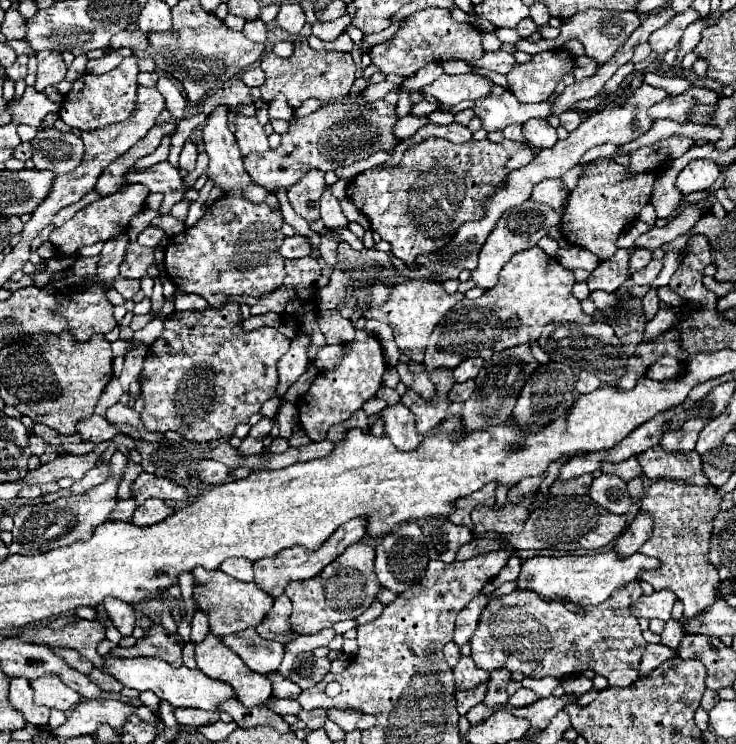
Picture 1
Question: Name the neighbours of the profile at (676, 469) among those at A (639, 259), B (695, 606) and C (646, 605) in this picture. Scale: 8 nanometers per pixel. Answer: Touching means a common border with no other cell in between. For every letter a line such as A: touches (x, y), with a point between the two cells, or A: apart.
A: apart
B: touches (681, 482)
C: apart

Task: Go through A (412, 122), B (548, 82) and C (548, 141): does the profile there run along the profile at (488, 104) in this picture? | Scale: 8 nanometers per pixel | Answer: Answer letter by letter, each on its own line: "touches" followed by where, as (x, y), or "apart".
A: apart
B: touches (522, 101)
C: touches (534, 117)

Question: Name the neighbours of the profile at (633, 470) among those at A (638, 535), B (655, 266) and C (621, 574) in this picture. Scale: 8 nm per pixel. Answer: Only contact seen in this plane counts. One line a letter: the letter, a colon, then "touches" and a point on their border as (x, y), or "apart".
A: apart
B: apart
C: apart

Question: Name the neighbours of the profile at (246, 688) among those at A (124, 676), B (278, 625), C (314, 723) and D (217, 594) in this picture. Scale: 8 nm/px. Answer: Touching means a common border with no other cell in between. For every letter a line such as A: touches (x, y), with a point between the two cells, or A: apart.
A: touches (218, 679)
B: apart
C: apart
D: touches (214, 633)

